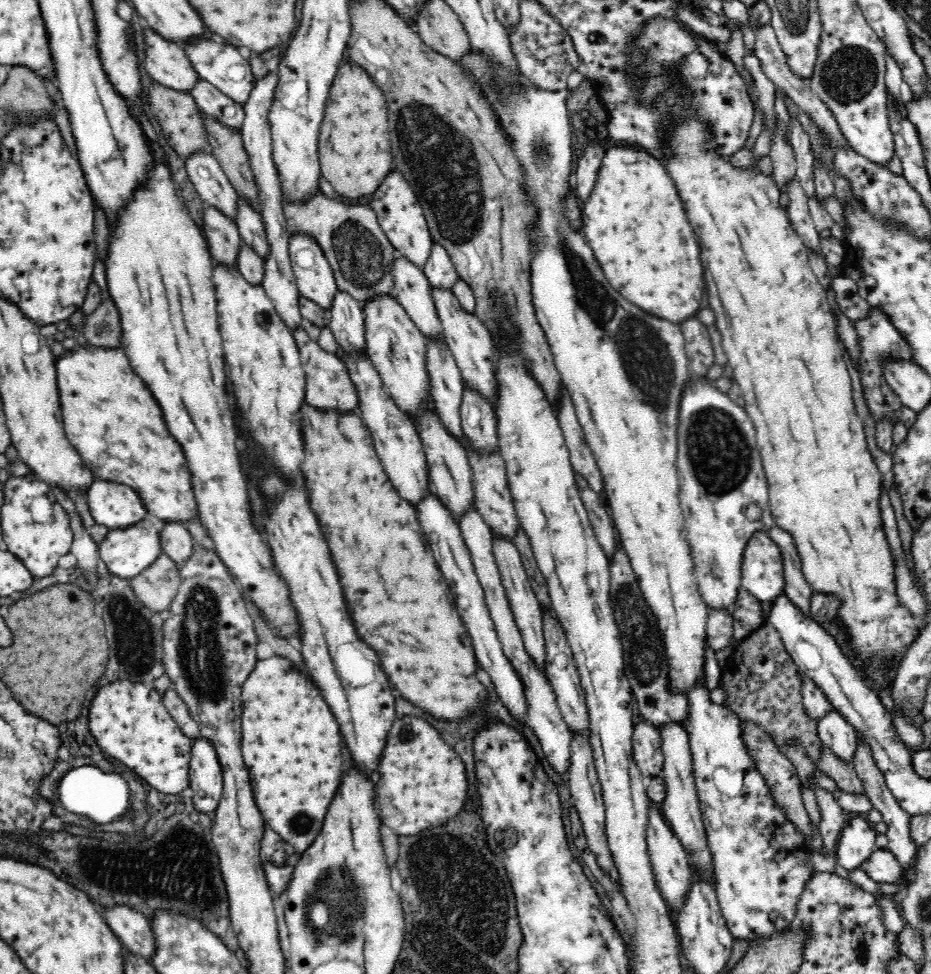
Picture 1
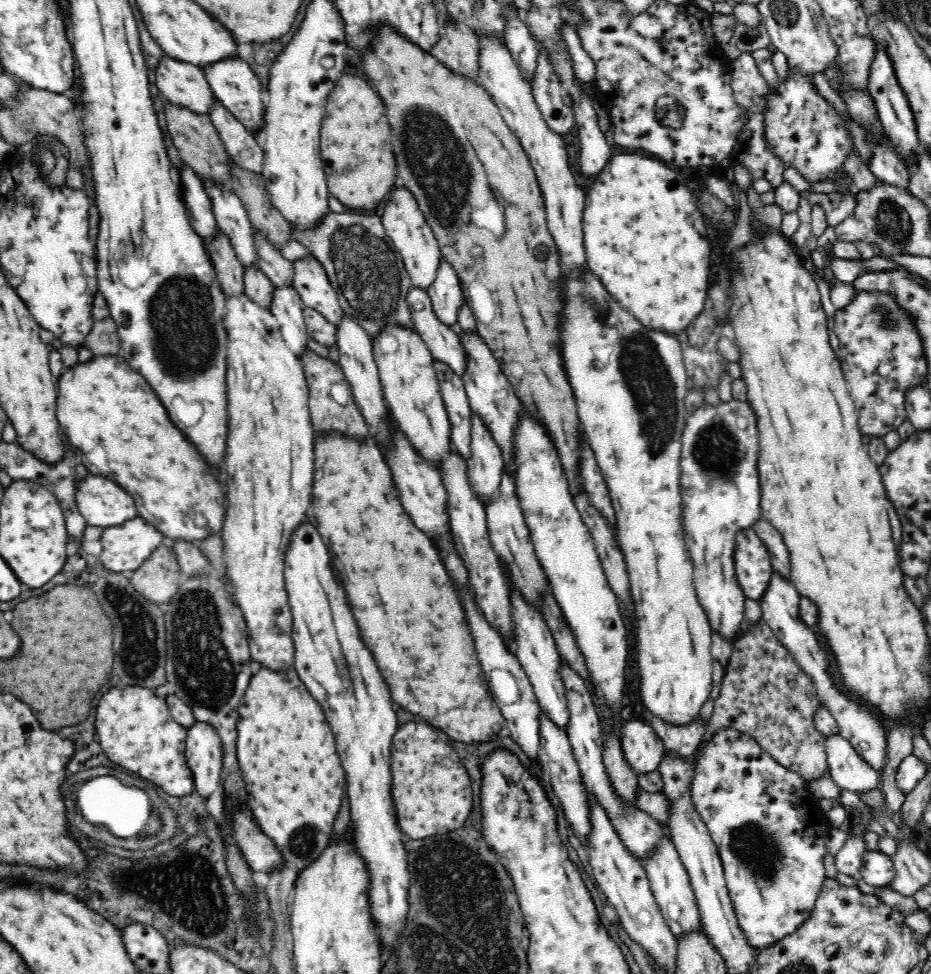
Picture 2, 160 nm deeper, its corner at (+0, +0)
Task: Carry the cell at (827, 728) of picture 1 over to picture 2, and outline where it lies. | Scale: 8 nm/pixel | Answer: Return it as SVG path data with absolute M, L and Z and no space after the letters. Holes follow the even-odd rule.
M842 734L825 736L825 748L827 768L838 786L856 793L878 787L880 773L864 761Z

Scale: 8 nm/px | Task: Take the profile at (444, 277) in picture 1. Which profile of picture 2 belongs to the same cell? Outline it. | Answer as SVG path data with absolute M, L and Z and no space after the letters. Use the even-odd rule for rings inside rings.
M440 257L440 264L436 270L436 278L428 288L428 294L432 299L436 315L444 321L444 324L451 326L457 322L457 312L463 303L463 290L456 270L447 262L445 257Z

